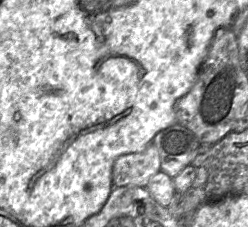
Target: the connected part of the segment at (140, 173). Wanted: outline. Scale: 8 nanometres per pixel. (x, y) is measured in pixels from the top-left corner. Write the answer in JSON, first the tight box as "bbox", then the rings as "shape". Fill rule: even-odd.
{"bbox":[112,143,160,187],"shape":[[[151,143],[142,152],[121,155],[115,160],[112,167],[113,187],[146,187],[151,177],[160,169],[158,149]]]}

